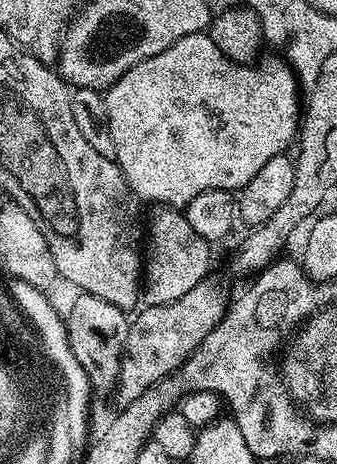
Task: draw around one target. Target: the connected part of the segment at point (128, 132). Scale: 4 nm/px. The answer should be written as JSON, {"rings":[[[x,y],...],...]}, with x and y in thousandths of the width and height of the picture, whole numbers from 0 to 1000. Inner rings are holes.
{"rings":[[[614,69],[579,71],[386,144],[315,194],[309,220],[326,256],[326,300],[338,300],[338,345],[418,435],[543,446],[599,412],[709,412],[798,343],[834,336],[852,323],[843,319],[881,302],[896,267],[893,185],[852,131],[828,121],[789,123],[757,144],[709,140],[635,101]]]}

